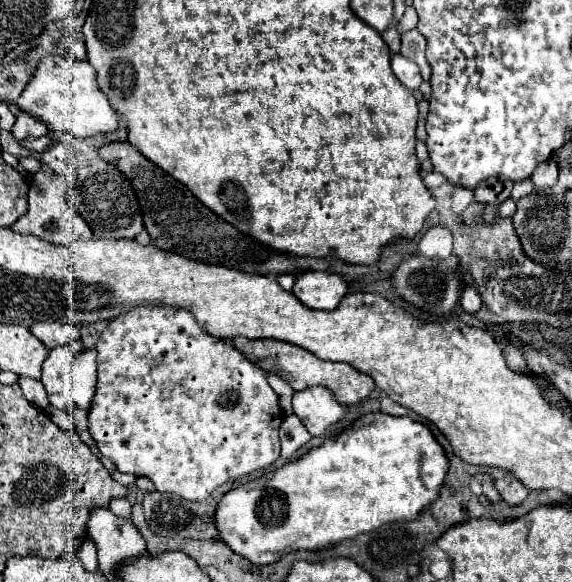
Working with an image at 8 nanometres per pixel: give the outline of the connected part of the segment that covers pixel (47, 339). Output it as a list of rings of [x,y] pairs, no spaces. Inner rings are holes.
[[[51,321],[51,323],[35,323],[31,327],[31,333],[47,347],[53,349],[57,345],[67,345],[79,339],[79,329],[61,321]]]

